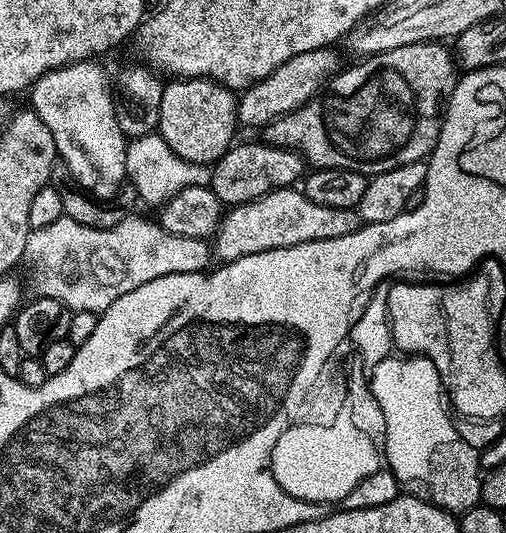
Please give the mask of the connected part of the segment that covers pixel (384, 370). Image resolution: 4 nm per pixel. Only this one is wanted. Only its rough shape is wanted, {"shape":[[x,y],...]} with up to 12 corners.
{"shape":[[437,366],[369,372],[387,468],[452,514],[481,500],[481,452],[461,438]]}

